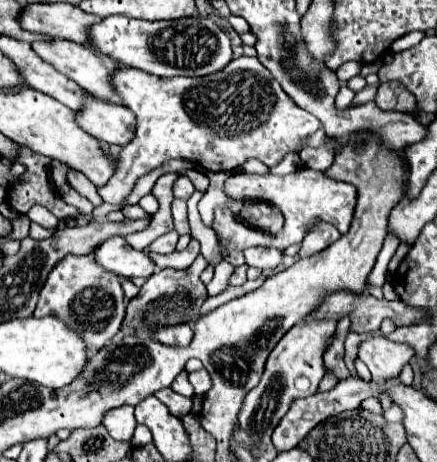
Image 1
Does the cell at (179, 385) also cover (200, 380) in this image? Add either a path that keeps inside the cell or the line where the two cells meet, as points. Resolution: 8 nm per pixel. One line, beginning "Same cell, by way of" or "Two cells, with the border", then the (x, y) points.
Two cells, with the border (189, 372), (189, 379), (191, 380), (191, 385), (193, 385), (194, 387), (195, 395)

